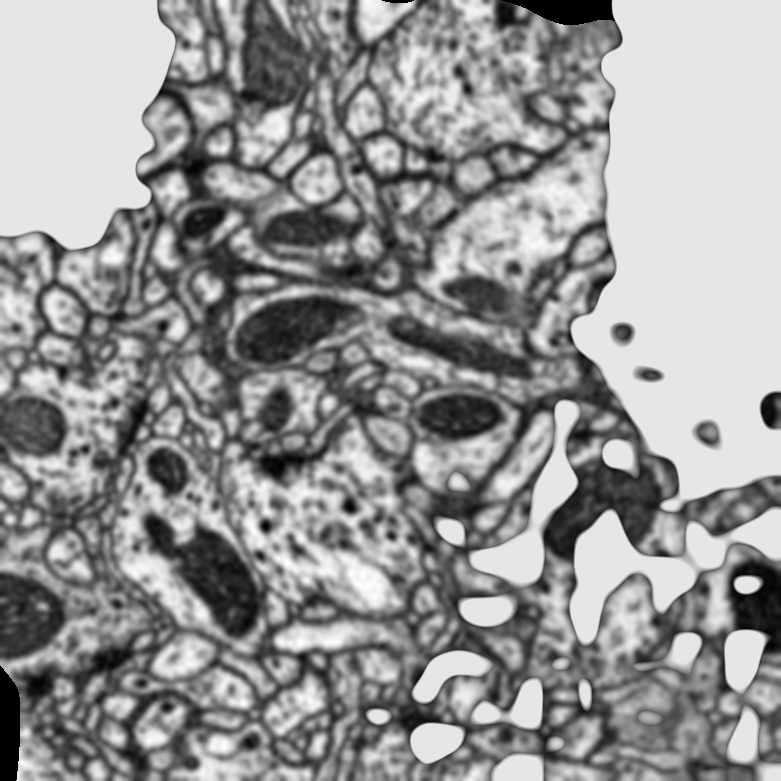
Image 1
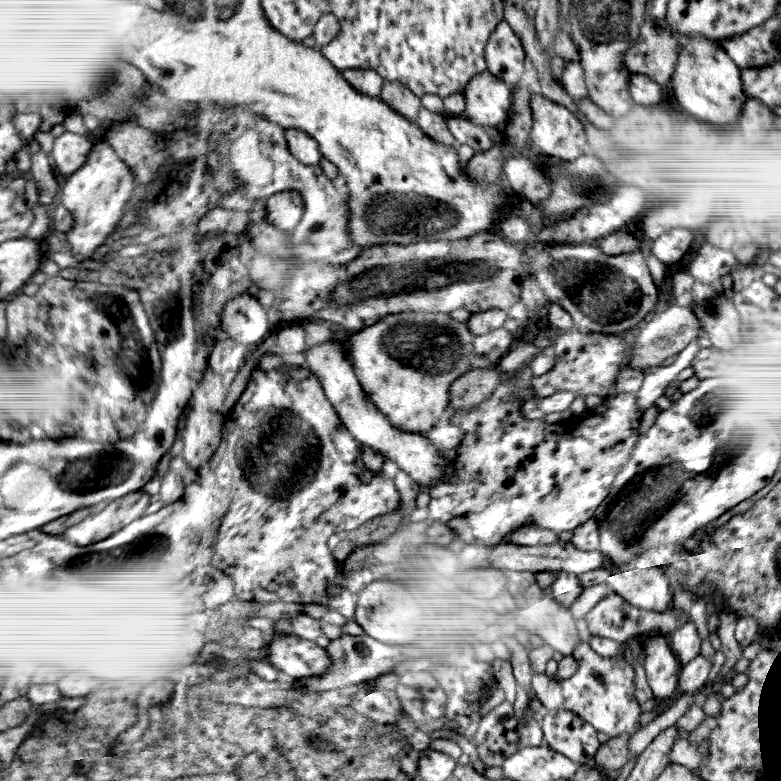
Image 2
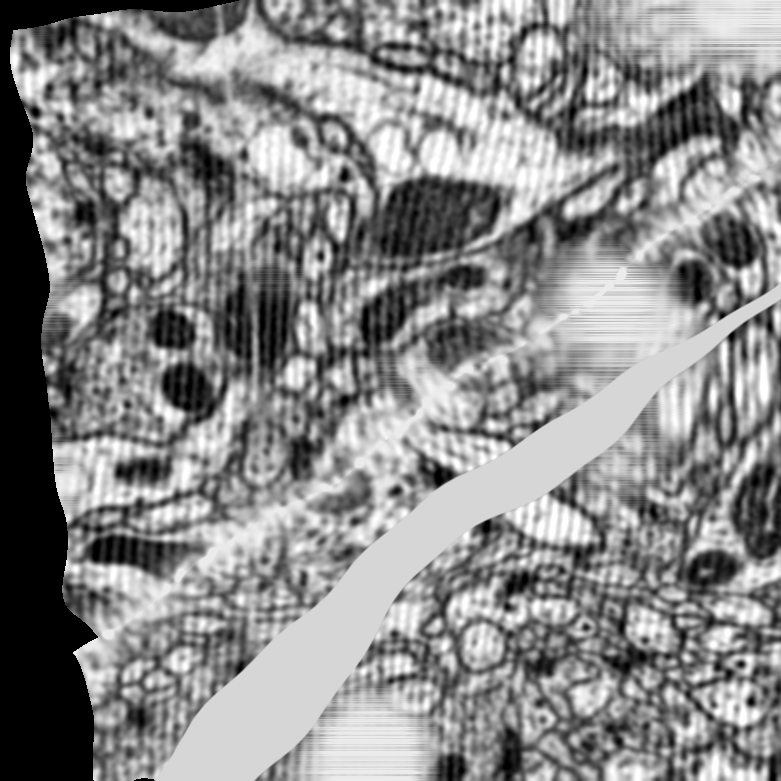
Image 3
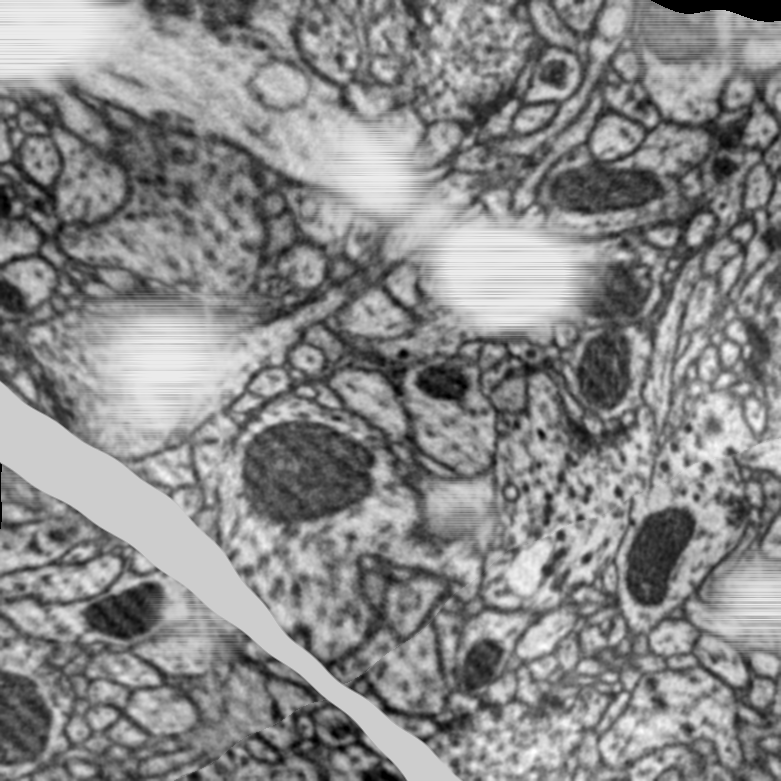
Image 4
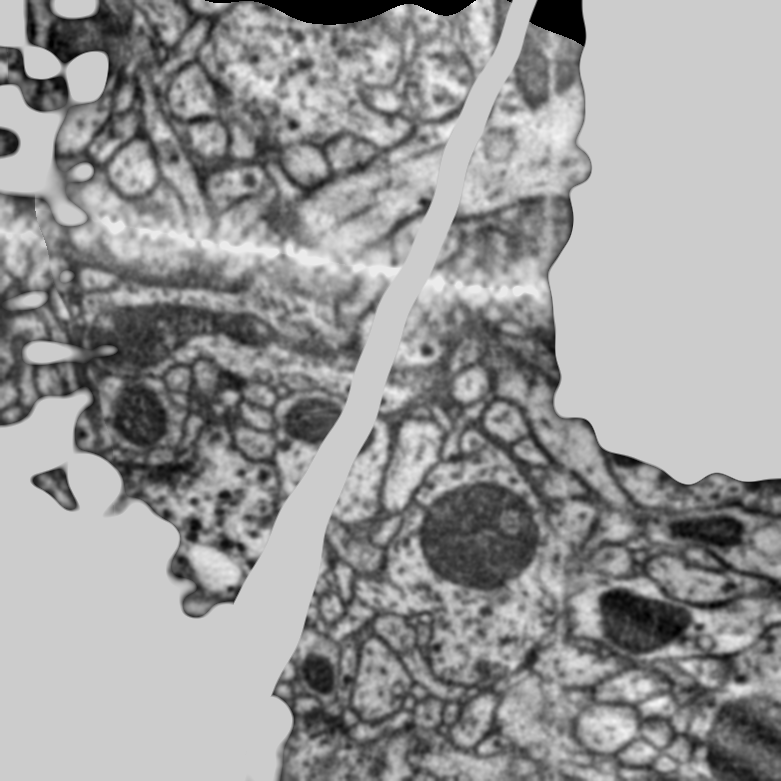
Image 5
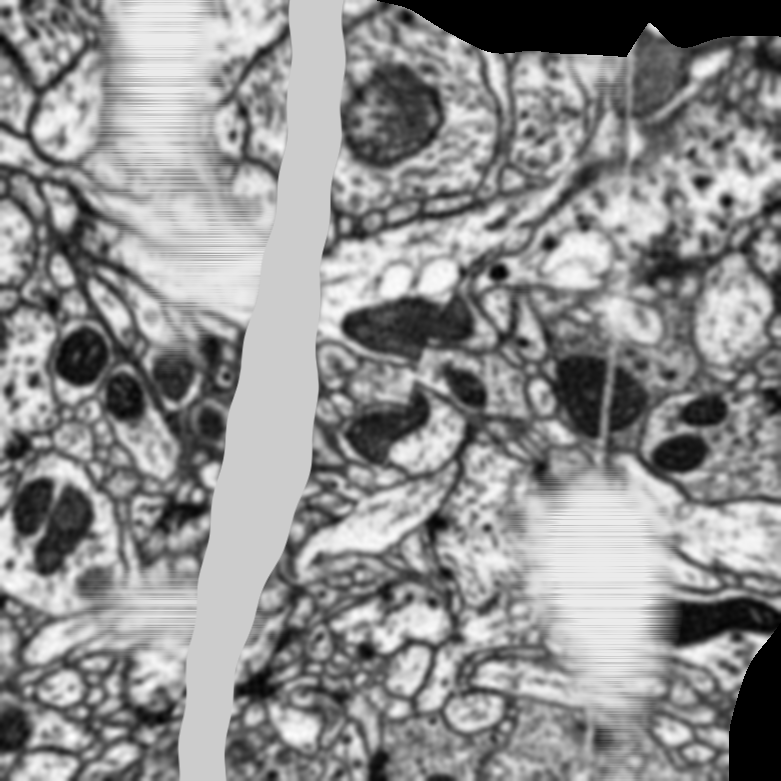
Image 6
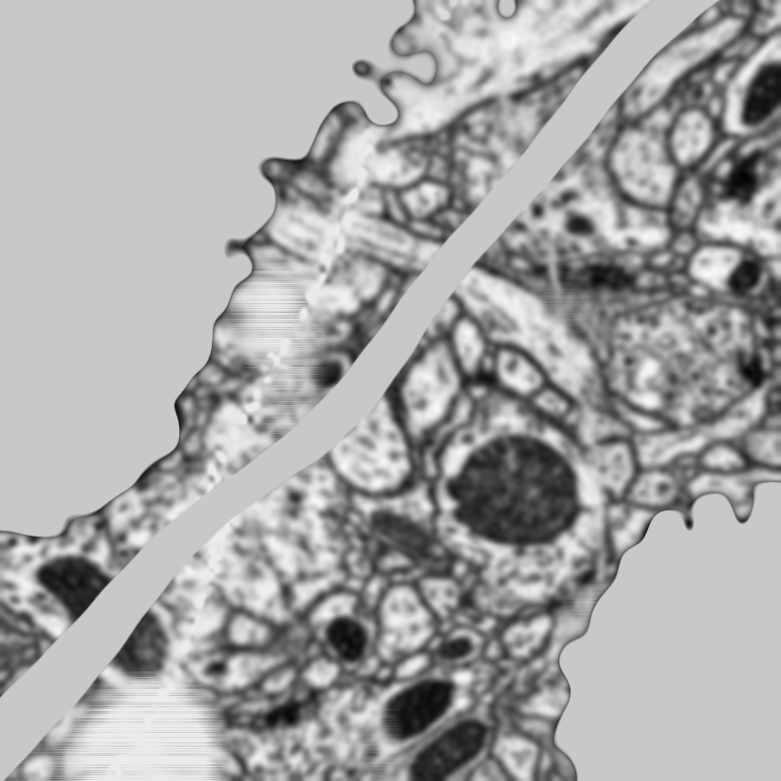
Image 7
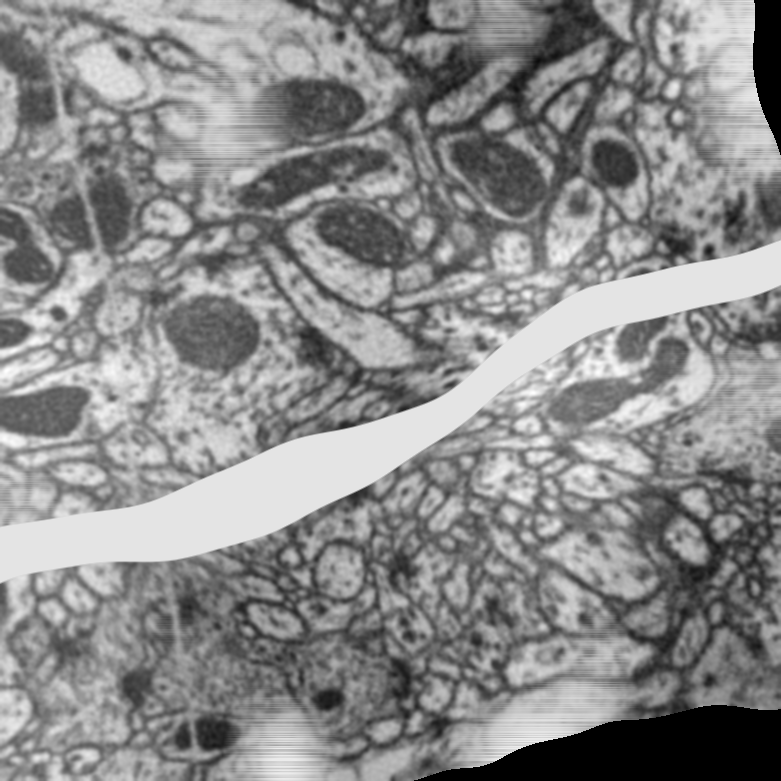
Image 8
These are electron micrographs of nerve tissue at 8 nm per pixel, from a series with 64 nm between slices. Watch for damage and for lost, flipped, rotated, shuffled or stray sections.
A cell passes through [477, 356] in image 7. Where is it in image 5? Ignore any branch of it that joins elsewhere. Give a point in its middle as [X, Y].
[470, 385]

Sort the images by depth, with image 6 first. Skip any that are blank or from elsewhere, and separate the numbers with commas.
6, 3, 8, 2, 1, 5, 4, 7

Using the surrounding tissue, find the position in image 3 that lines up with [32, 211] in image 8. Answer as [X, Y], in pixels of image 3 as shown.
[204, 312]

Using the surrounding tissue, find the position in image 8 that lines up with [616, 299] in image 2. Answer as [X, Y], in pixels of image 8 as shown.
[521, 180]

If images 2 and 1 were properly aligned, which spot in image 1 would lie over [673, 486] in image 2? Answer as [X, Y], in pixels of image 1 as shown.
[197, 562]

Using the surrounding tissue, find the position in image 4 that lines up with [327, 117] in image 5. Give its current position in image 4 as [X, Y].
[421, 98]

